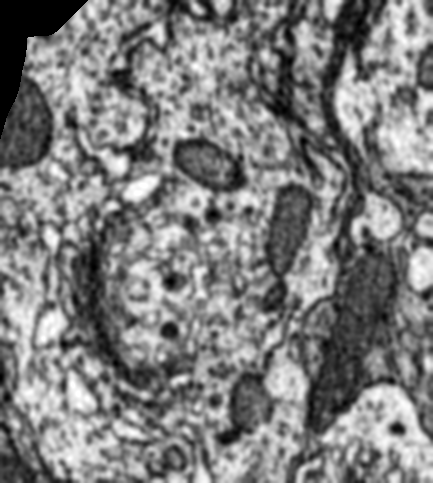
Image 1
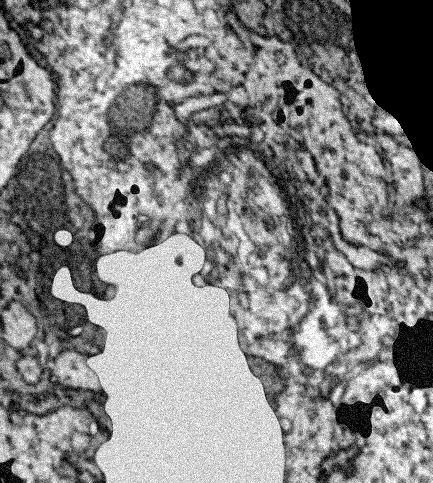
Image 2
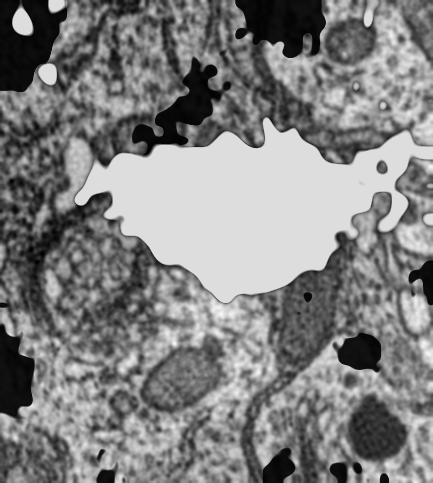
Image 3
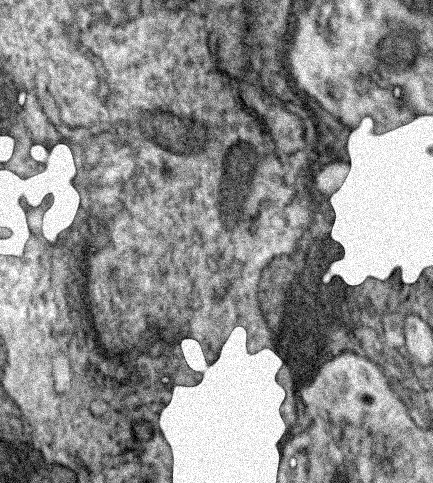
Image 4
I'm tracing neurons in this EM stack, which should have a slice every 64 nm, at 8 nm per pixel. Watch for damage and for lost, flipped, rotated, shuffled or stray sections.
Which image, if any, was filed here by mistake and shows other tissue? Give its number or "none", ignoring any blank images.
none

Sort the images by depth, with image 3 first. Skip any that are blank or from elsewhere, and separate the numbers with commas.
3, 2, 4, 1

